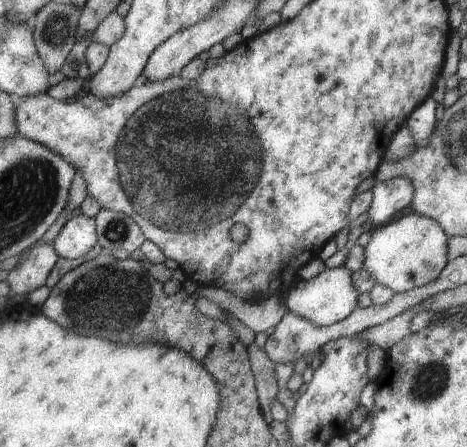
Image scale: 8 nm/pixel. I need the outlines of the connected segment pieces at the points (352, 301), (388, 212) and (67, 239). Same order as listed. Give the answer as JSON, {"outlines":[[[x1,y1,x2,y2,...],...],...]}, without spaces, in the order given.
{"outlines":[[[344,266,326,267,316,277,299,279,285,292,285,307,288,311,306,319,317,327,327,327,346,318,357,306,359,292,352,282,352,272]],[[404,175,385,181,375,180,372,192,368,220,373,227,390,222,392,216,406,210,411,205,414,195,413,184]],[[83,213,72,217,54,241,60,256,64,258,82,258,97,242,95,218]]]}

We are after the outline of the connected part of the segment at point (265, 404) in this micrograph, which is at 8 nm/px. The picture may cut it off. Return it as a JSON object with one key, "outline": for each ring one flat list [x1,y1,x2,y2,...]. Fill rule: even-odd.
{"outline":[[254,341,247,346,249,361,255,378,255,385,263,408,264,416,269,420,272,417,270,406,277,400,276,363,266,354,265,349,259,348]]}

